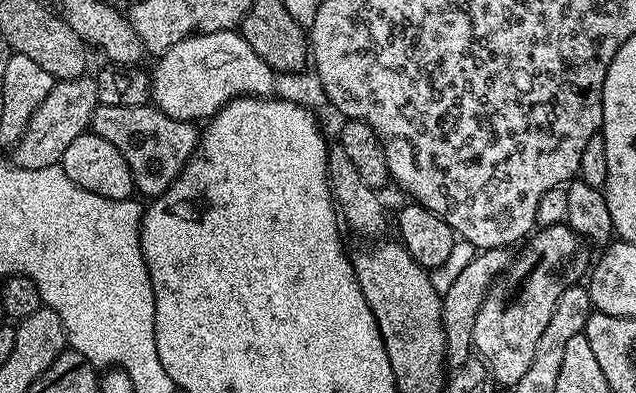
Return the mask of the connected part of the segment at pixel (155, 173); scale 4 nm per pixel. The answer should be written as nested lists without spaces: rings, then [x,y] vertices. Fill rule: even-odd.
[[[98,103],[93,117],[89,123],[89,128],[99,138],[111,142],[123,158],[127,158],[127,166],[131,166],[133,171],[133,186],[138,193],[156,198],[162,196],[164,192],[175,182],[177,175],[185,168],[185,163],[192,158],[194,150],[197,148],[199,139],[199,128],[196,123],[187,120],[176,120],[167,114],[163,114],[152,103],[140,104],[139,106],[107,106]]]

